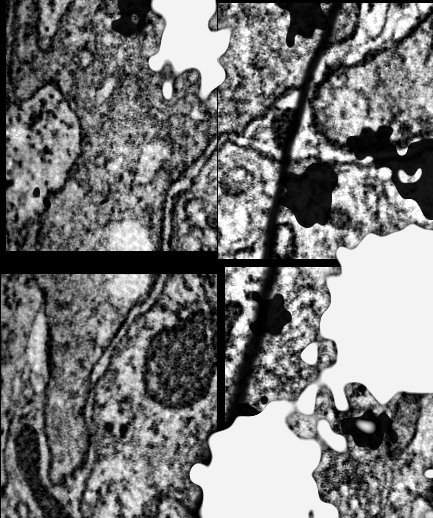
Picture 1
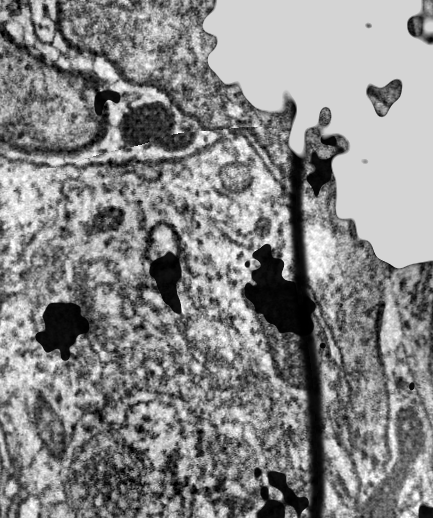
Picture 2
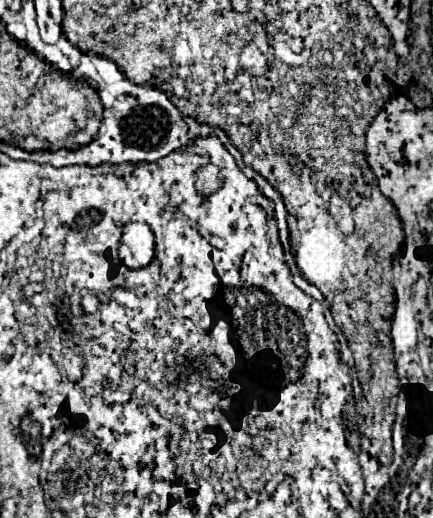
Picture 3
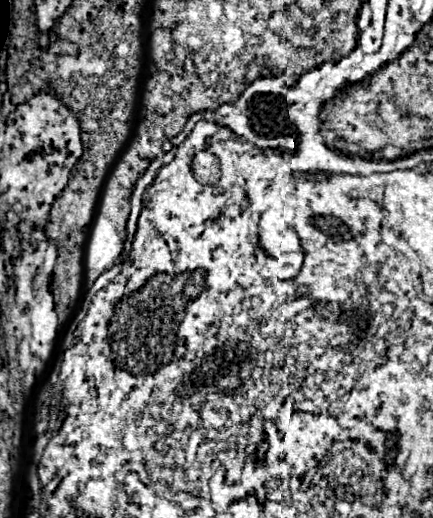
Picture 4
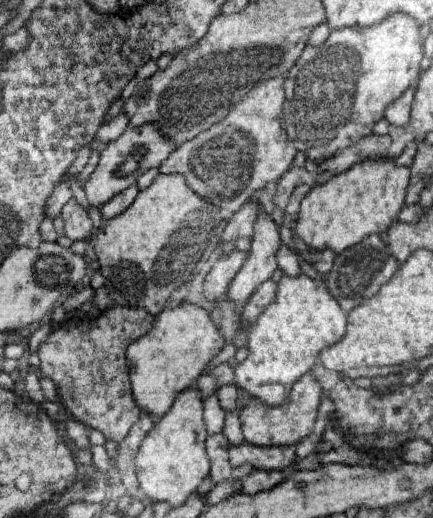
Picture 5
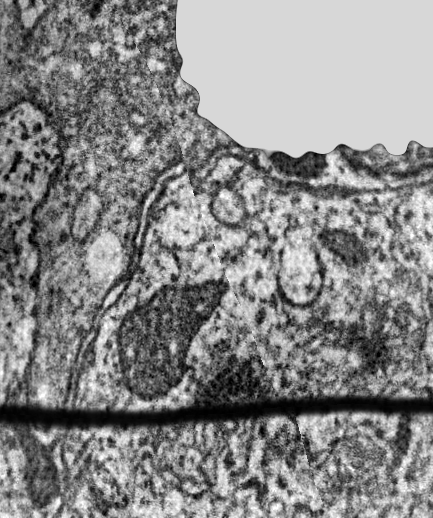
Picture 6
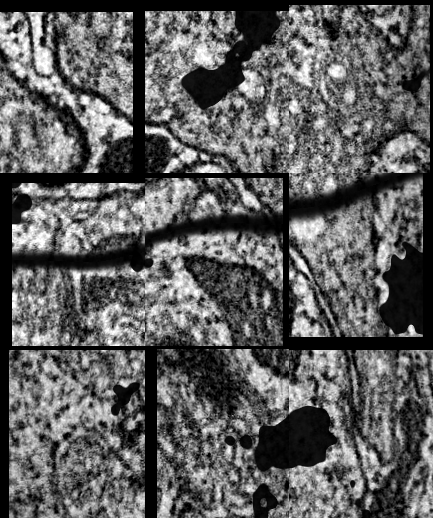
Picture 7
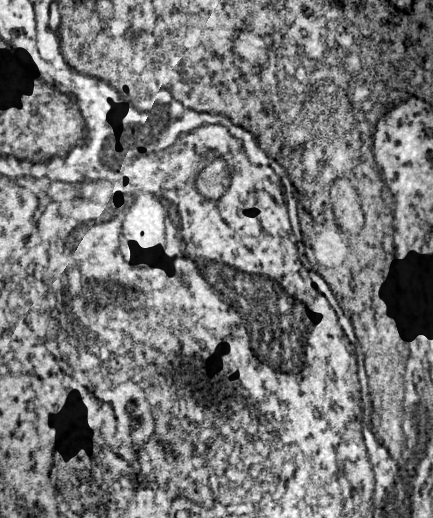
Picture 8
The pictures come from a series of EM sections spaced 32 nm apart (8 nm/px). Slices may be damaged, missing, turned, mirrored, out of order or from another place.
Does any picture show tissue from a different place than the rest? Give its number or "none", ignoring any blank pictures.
5

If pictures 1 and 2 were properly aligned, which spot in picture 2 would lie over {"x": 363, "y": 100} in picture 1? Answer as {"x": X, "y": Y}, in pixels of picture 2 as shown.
{"x": 55, "y": 103}

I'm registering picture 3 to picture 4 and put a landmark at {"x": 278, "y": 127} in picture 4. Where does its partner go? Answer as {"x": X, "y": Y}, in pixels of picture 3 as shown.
{"x": 137, "y": 141}

